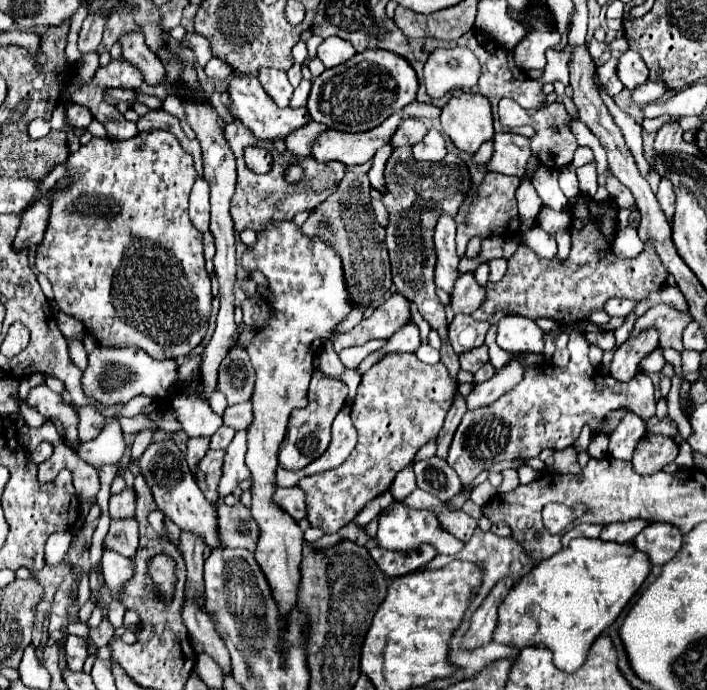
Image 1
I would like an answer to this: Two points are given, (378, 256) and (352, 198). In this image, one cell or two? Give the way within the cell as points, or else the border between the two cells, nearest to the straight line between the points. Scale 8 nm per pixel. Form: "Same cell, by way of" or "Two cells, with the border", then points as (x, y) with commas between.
Same cell, by way of (362, 227)

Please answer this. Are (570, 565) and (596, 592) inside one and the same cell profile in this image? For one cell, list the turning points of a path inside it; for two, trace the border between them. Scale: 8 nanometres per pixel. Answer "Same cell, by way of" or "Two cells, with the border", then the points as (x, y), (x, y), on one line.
Same cell, by way of (581, 581)

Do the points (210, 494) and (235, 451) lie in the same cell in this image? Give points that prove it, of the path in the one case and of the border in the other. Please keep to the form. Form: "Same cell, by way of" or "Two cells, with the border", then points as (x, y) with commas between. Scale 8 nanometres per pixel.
Two cells, with the border (219, 497), (217, 496), (217, 488), (218, 483), (220, 482), (221, 464), (223, 464), (225, 450)

